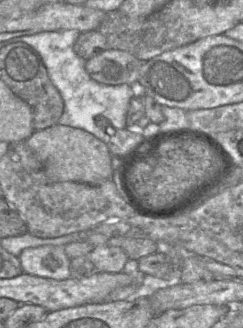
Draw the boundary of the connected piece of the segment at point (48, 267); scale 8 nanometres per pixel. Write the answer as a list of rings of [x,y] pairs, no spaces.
[[[64,245],[25,248],[19,260],[26,274],[55,280],[71,278],[71,259],[66,255]]]

